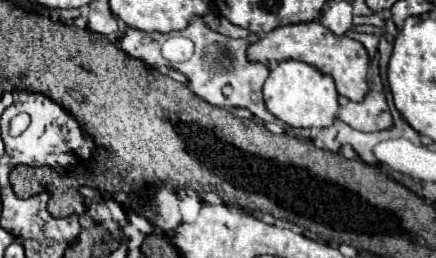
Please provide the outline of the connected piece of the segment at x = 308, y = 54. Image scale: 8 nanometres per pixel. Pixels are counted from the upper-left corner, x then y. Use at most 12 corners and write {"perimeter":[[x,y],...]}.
{"perimeter":[[321,22],[287,24],[251,44],[249,60],[301,60],[353,102],[369,90],[369,56]]}

